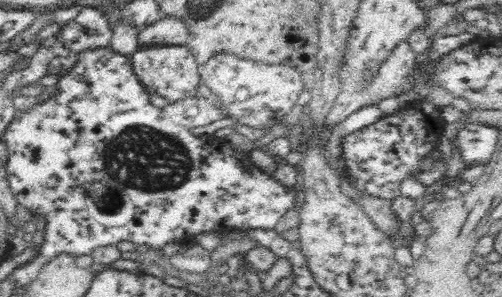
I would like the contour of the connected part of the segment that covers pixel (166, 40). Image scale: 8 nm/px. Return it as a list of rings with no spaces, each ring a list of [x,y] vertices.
[[[165,18],[157,20],[149,27],[139,30],[137,37],[137,49],[147,46],[183,46],[189,39],[187,27],[177,18]]]

